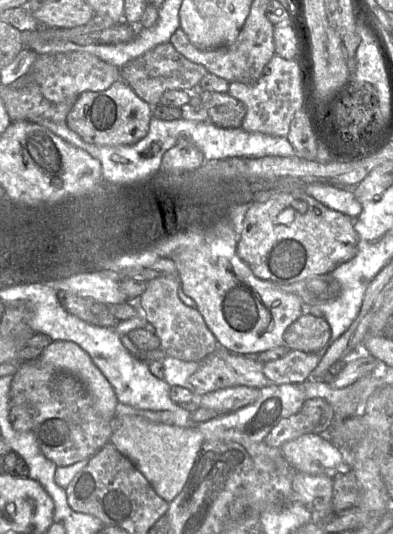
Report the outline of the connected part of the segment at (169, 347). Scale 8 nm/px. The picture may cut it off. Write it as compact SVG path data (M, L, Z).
M161 276L147 282L138 306L146 320L155 328L160 348L167 357L187 362L201 362L218 348L218 342L196 308L186 306L178 296L179 276Z

